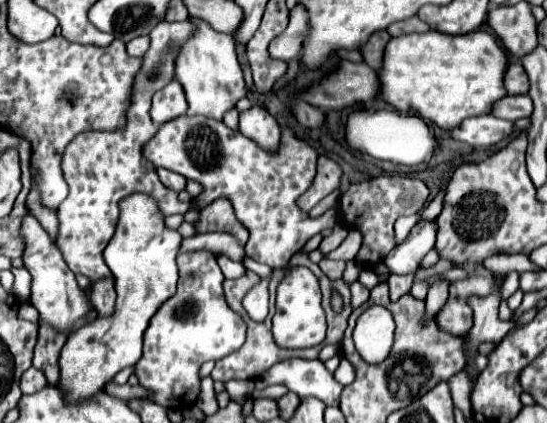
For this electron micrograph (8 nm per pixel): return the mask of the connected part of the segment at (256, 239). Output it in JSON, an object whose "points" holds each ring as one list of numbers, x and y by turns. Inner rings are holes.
{"points":[[181,115,177,119,171,119,163,125,159,125,157,133,153,139,149,139,143,147,143,155,157,167,165,167,169,171,175,171,179,175,183,175,185,179,193,179,197,181,203,191,193,197,193,211,199,211,203,207,207,207,209,203,213,203,219,197,225,197,231,201,235,217,243,223,243,227,249,231,249,243,245,245,245,253,247,257,265,263,273,269,285,267,289,263,289,259,305,245,305,241,309,241,315,233,321,233,323,229,335,227,337,221,337,209,332,208,326,211,320,217,309,217,305,211,301,211,297,207,297,199,311,187,313,179,315,179,315,169,317,169,317,151,303,139,299,139,295,135,293,129,289,129,287,125,279,125,281,127,281,141,279,147,275,151,265,151,259,143,255,143,253,139,241,135,239,131,229,129,223,121,217,119,209,119,203,115]]}

